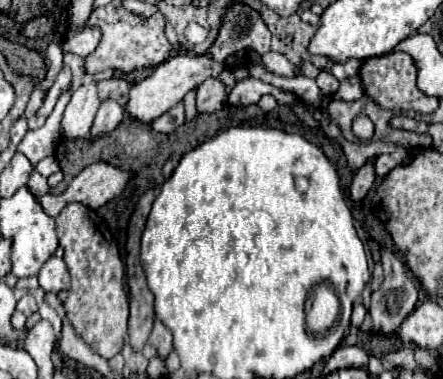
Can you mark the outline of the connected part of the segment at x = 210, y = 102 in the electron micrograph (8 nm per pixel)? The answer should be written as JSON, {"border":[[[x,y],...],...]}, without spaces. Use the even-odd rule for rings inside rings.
{"border":[[[209,77],[205,79],[199,89],[197,89],[197,109],[199,113],[213,113],[213,111],[219,111],[227,101],[227,91],[225,91],[225,85],[215,79],[215,77]]]}

